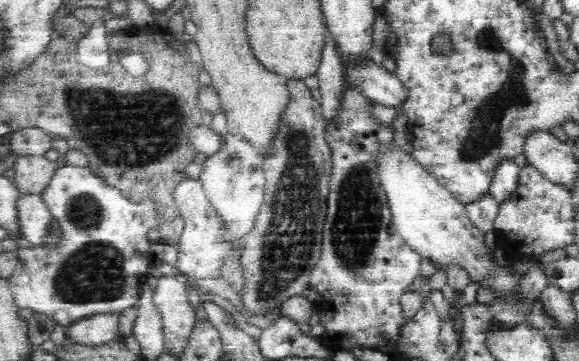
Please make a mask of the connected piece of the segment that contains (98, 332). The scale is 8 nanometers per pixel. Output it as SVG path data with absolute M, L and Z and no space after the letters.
M100 313L75 321L67 327L65 335L74 341L85 342L86 345L102 345L112 341L120 329L118 323L120 313Z

